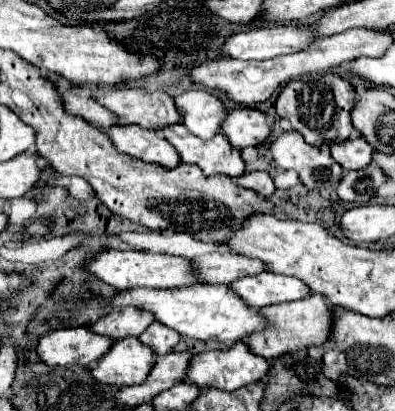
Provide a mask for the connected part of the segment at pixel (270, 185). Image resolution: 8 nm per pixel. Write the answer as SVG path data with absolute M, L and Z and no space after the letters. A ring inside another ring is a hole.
M251 171L251 173L243 173L237 179L237 185L247 187L247 189L255 189L261 197L269 197L275 191L275 183L271 179L269 173L265 171Z

